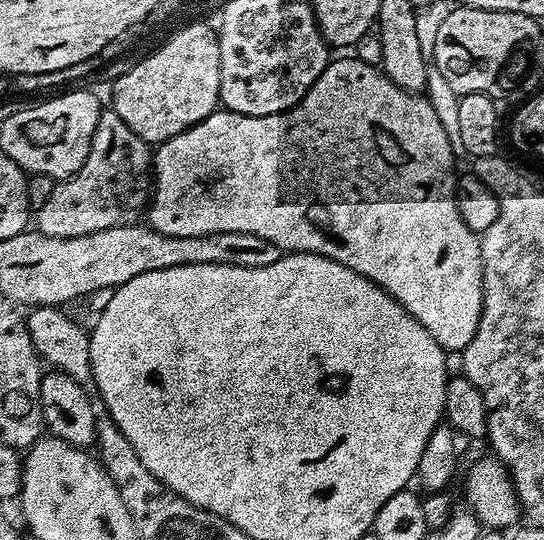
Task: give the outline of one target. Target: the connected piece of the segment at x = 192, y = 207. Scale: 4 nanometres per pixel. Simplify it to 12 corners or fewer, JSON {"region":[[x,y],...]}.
{"region":[[333,58],[296,107],[155,148],[147,226],[254,233],[393,295],[484,308],[450,131]]}

